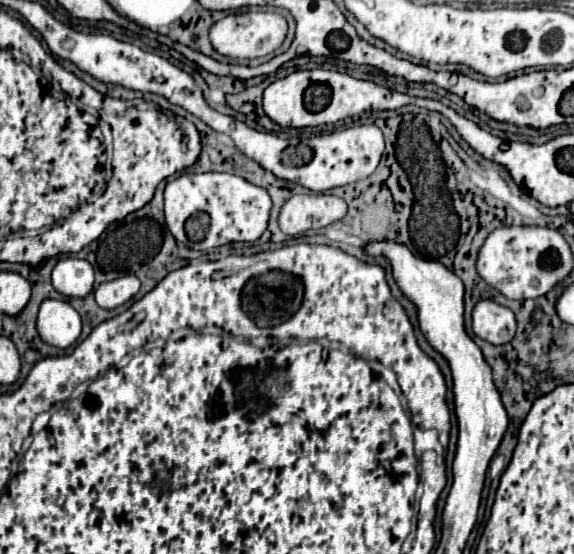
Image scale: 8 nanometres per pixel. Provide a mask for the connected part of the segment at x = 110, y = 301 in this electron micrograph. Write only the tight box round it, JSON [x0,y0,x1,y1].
[94,275,140,309]

